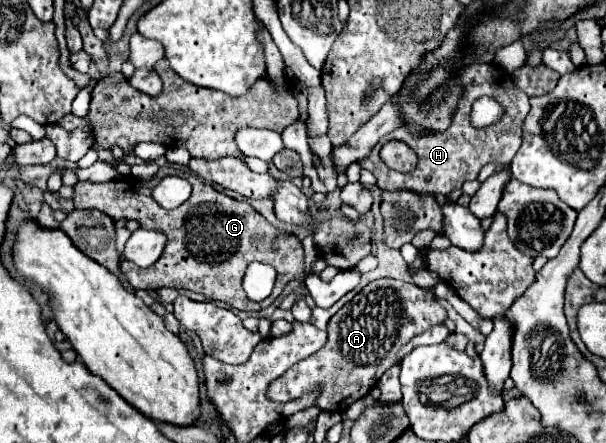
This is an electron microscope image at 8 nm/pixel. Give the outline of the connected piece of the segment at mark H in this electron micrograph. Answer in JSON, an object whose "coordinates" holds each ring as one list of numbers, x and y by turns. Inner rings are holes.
{"coordinates":[[472,63,468,67,462,69,460,73,460,83,464,83,464,97,458,103,456,115,452,119,452,125,448,127,448,131,444,133,426,133,422,137,412,137,406,129,400,131,392,131,390,135,386,135,384,139,380,139,380,143,372,149,372,153,360,161,360,165,368,171,372,171,378,179,378,187,382,191,416,191,418,195,448,195,454,189,460,189,464,181,476,179,480,169,486,163,498,161,498,163,510,163,512,157,516,155,520,143,522,143,522,123,528,115,530,103,528,103,528,95,524,91,520,91,512,77,508,77,500,67,496,67,494,63],[476,97,494,97,498,103,502,103,506,107,506,113,502,117,500,123,486,127,486,129,474,129,468,121,470,117,470,109,472,103,476,101],[398,139,404,141,416,155,418,155,418,165,414,171,410,173,398,173,388,169,382,159,380,159,380,149,384,143]]}

